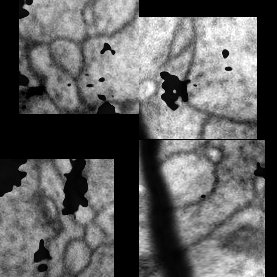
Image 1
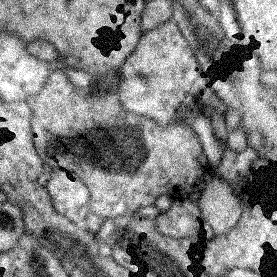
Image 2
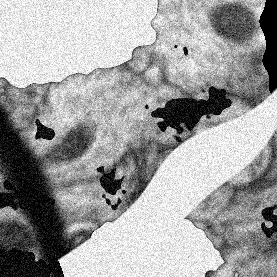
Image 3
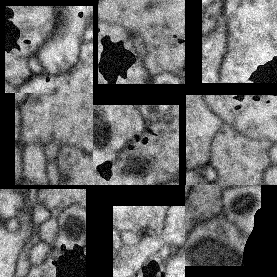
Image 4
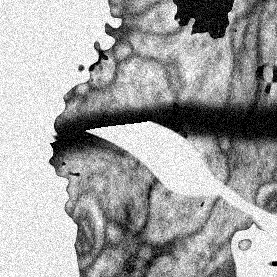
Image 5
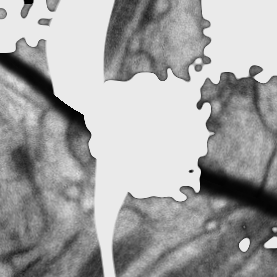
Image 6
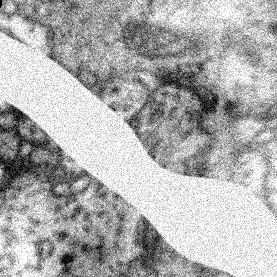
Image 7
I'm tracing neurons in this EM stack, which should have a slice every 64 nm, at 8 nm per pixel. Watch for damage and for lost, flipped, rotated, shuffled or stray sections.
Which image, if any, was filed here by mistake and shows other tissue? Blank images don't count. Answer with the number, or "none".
7

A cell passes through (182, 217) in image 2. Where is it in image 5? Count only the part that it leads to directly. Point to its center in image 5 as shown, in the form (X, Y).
(185, 205)

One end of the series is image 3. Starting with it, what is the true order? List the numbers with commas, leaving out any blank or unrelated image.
3, 5, 4, 1, 6, 2

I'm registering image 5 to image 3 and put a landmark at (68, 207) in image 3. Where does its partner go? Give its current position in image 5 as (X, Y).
(108, 178)

